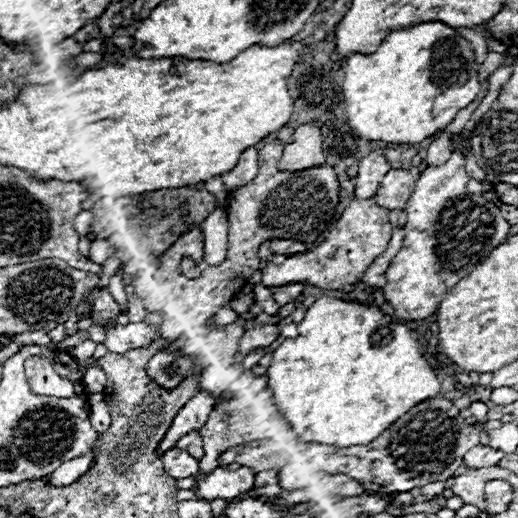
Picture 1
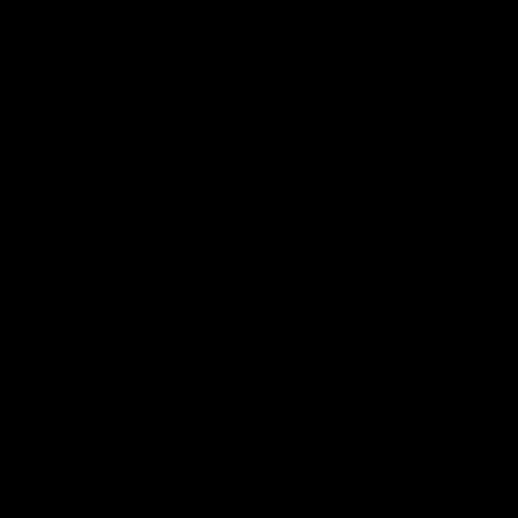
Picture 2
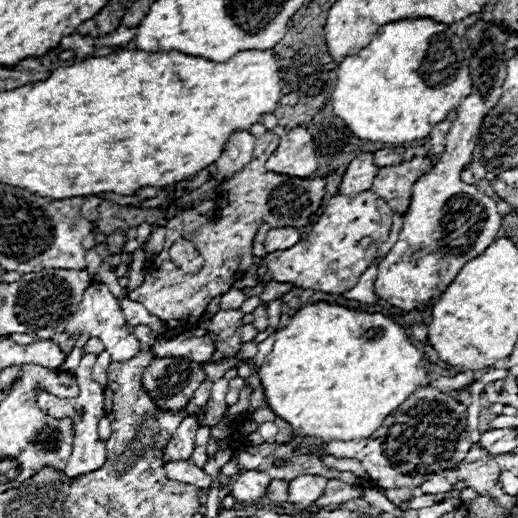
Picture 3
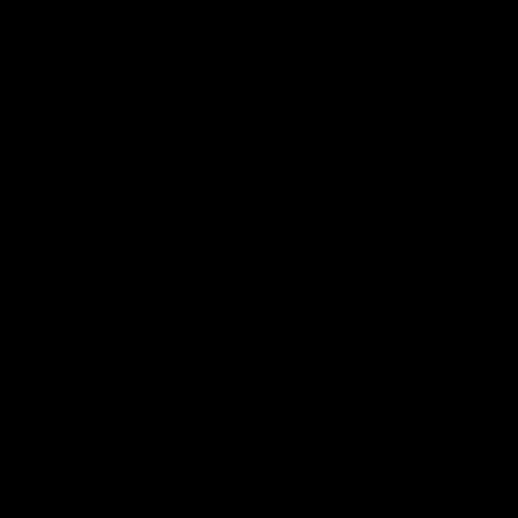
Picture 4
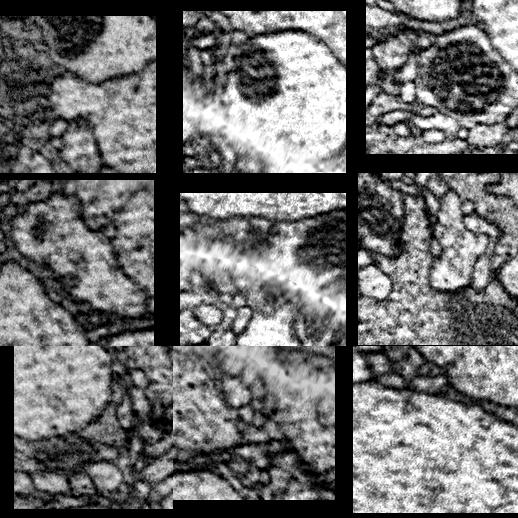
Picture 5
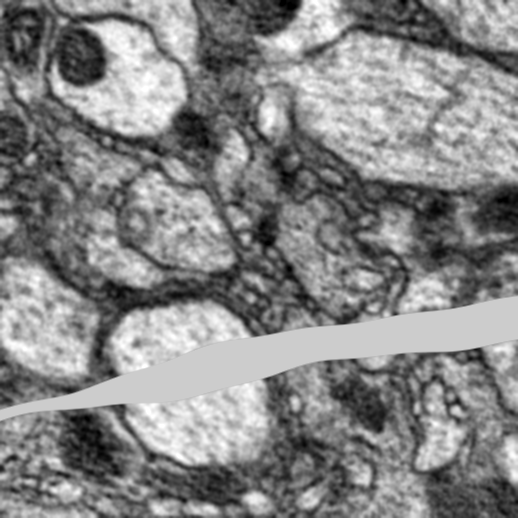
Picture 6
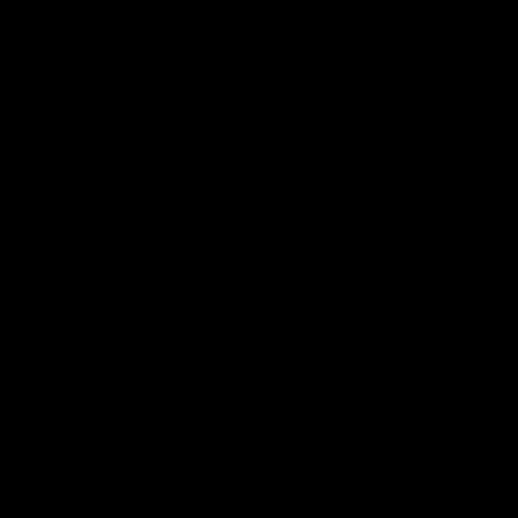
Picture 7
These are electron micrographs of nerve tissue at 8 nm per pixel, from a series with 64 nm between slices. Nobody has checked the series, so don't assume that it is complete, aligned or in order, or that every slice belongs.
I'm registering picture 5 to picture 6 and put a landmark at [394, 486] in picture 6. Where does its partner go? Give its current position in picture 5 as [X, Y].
[410, 300]

